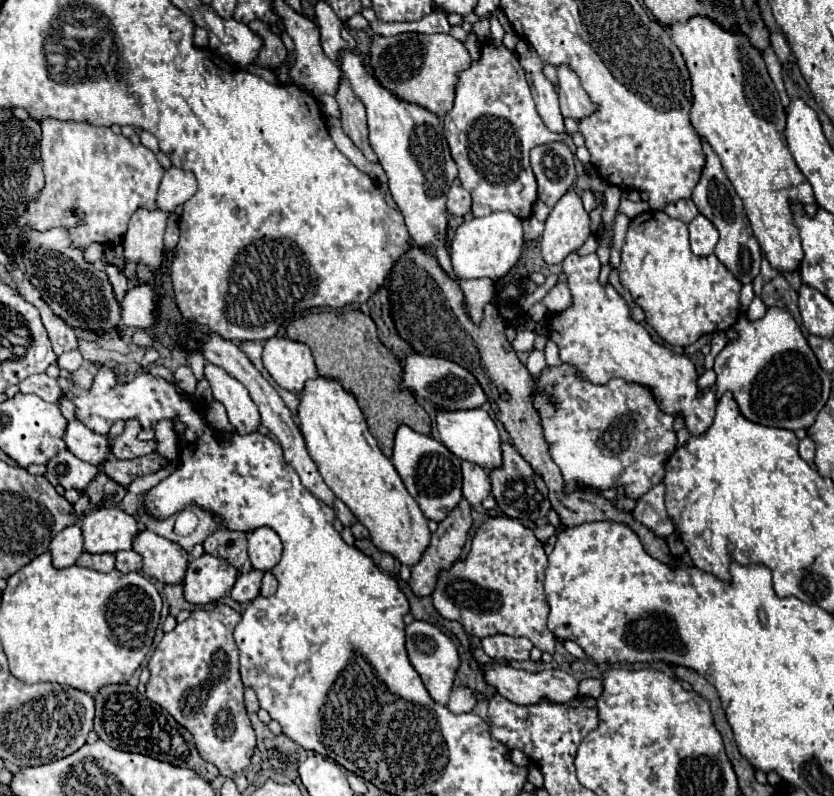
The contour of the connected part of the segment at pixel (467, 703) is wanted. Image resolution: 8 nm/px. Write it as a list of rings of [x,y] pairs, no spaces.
[[[465,684],[453,686],[453,690],[451,690],[451,698],[449,698],[449,704],[447,704],[447,708],[449,708],[451,712],[455,712],[455,714],[471,712],[475,704],[477,704],[475,690],[471,690],[471,688],[465,686]]]

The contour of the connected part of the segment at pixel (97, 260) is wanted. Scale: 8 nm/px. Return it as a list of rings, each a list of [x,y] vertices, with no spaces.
[[[93,244],[91,248],[87,248],[85,252],[83,252],[83,258],[85,258],[85,262],[89,262],[91,266],[95,266],[97,270],[101,270],[101,272],[105,272],[105,264],[103,264],[103,246],[101,244]]]

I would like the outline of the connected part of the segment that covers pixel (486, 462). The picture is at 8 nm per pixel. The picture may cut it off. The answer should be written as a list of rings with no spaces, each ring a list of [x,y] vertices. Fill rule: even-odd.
[[[463,410],[463,412],[437,412],[437,430],[441,442],[461,460],[467,460],[471,464],[477,464],[485,470],[495,470],[501,468],[501,438],[495,422],[491,416],[481,410]]]

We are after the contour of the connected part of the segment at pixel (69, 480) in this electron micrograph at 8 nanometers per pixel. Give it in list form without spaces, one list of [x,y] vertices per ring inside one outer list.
[[[63,450],[59,452],[57,456],[53,456],[47,466],[45,466],[45,478],[53,484],[53,486],[63,486],[65,490],[83,490],[87,488],[87,484],[95,478],[95,474],[99,472],[97,466],[93,464],[87,464],[79,458],[75,458],[69,450]]]

